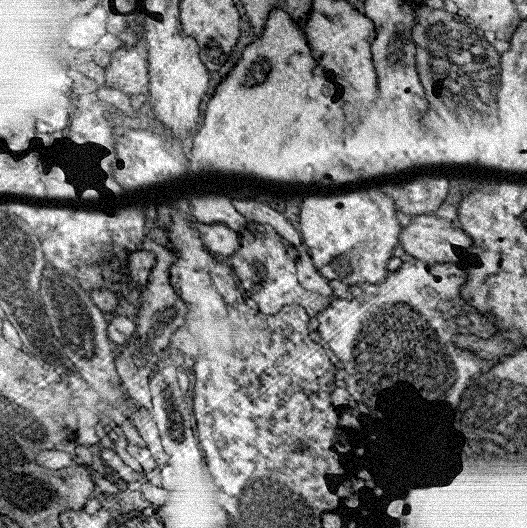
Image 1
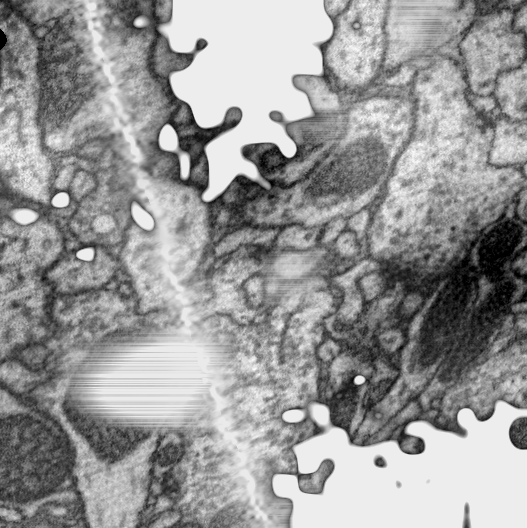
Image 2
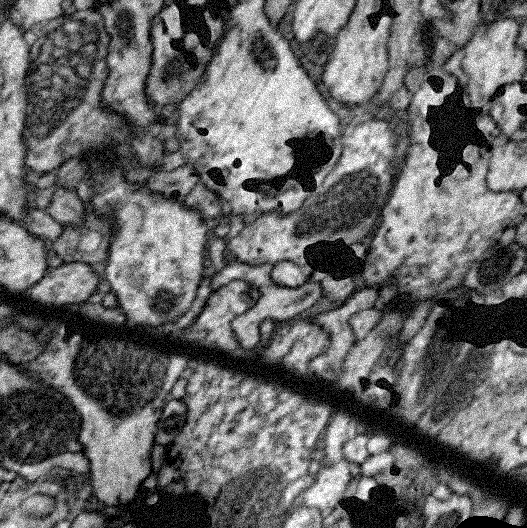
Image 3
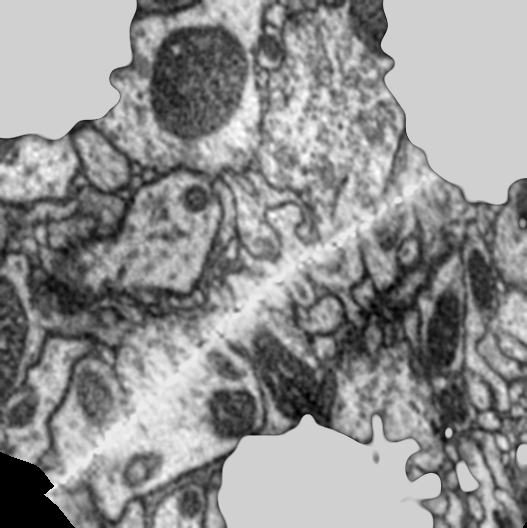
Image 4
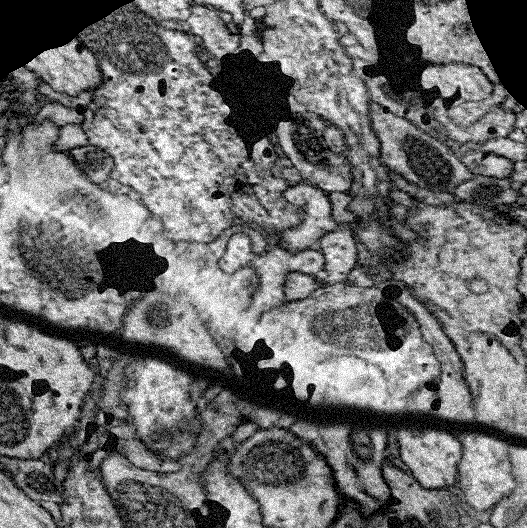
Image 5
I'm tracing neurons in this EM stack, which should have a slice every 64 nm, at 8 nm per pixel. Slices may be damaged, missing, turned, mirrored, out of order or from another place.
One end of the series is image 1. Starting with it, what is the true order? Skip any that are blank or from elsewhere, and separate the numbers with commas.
1, 2, 3, 4, 5

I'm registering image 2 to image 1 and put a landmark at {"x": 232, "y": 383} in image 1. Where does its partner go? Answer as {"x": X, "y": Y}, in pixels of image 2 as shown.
{"x": 281, "y": 385}

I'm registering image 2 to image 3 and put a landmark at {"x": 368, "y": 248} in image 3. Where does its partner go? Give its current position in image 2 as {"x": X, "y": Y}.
{"x": 373, "y": 215}

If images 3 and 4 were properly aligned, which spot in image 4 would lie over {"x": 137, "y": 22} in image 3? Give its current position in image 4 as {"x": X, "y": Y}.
{"x": 38, "y": 417}

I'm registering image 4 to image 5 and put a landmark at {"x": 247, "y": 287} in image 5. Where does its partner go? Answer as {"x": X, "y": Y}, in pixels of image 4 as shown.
{"x": 267, "y": 241}

